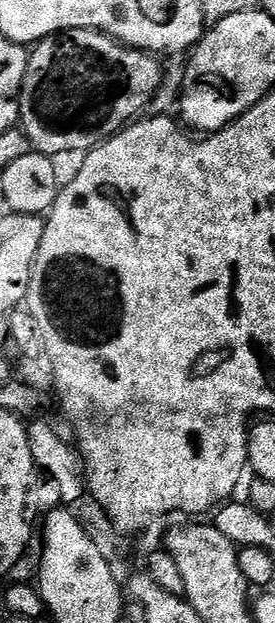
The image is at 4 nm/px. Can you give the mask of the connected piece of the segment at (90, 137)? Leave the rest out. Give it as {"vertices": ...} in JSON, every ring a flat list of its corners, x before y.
{"vertices":[[58,31,40,40,28,56,19,94,21,129,36,154,60,157,66,151,86,153,148,110,164,68,156,56,126,47,104,31]]}

